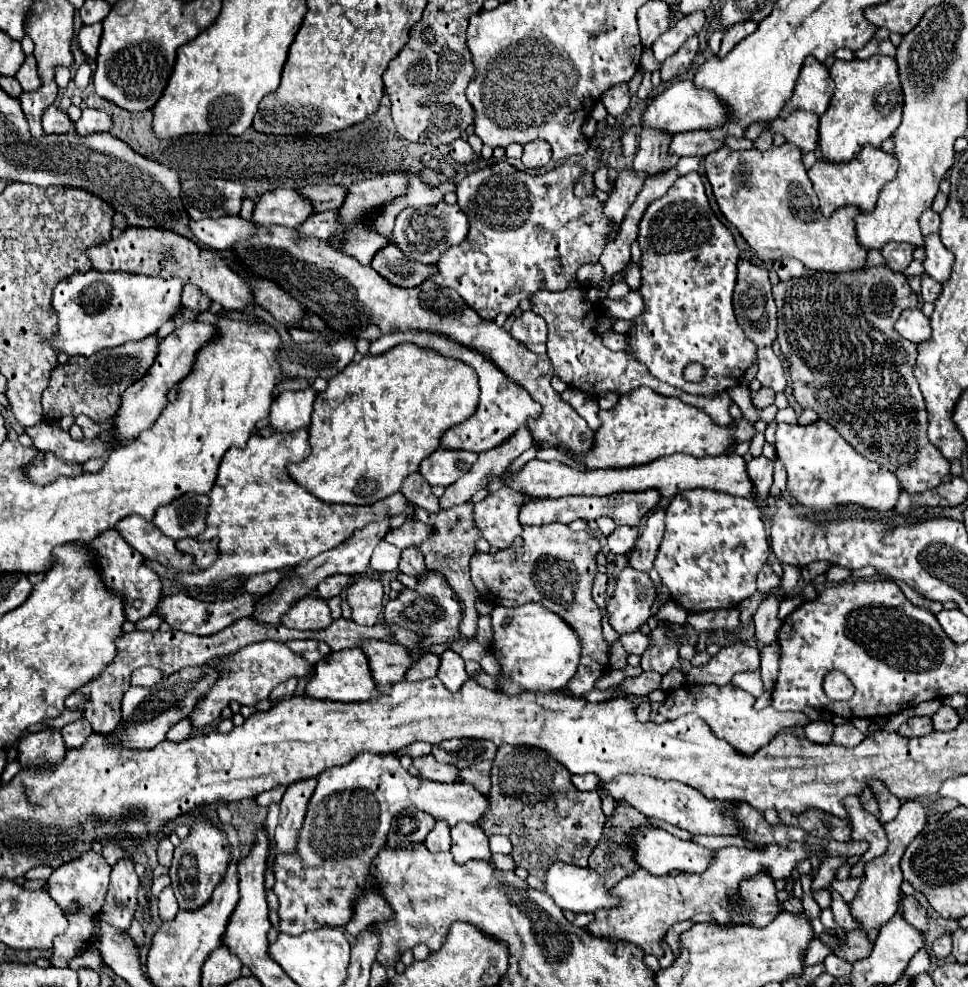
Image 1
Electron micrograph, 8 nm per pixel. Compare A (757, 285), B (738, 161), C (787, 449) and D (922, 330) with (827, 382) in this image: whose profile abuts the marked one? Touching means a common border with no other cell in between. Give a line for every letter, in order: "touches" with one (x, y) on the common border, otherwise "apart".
A: touches (776, 315)
B: touches (837, 272)
C: touches (860, 453)
D: touches (899, 333)

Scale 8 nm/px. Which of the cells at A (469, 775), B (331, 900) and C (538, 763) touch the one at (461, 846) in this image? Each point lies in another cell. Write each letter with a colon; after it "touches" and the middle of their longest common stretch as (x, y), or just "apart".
A: apart
B: touches (466, 822)
C: touches (482, 830)

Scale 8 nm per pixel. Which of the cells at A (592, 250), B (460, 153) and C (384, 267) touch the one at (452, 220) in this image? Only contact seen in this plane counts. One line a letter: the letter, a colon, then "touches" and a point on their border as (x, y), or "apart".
A: touches (465, 236)
B: apart
C: touches (410, 257)

